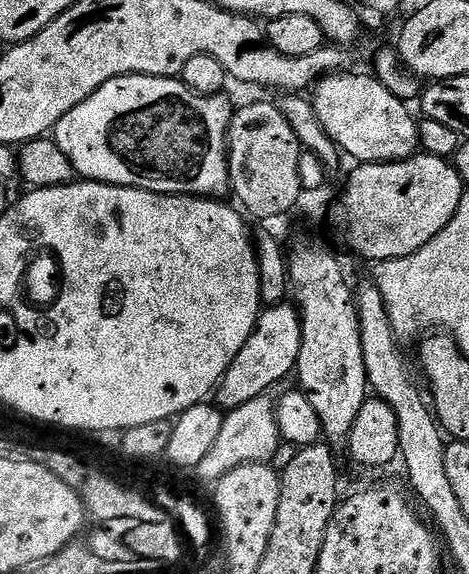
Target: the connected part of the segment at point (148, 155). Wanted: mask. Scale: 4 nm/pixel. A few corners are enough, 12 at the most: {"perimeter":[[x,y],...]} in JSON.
{"perimeter":[[126,74],[53,140],[88,182],[218,199],[233,105]]}

